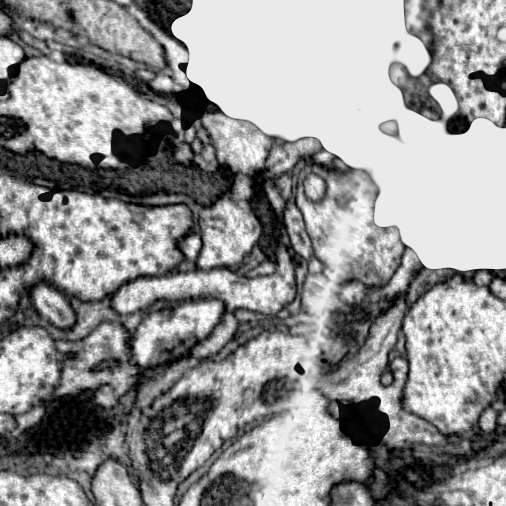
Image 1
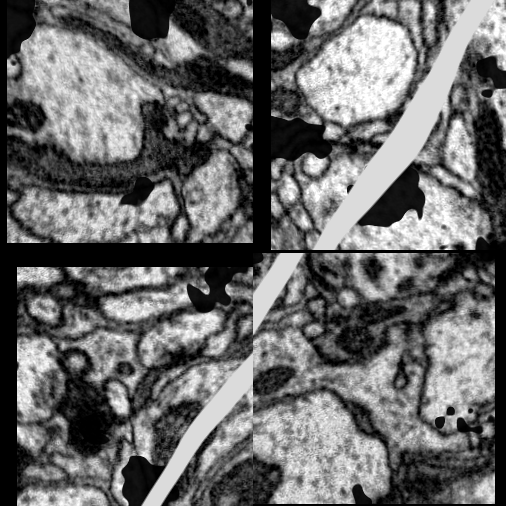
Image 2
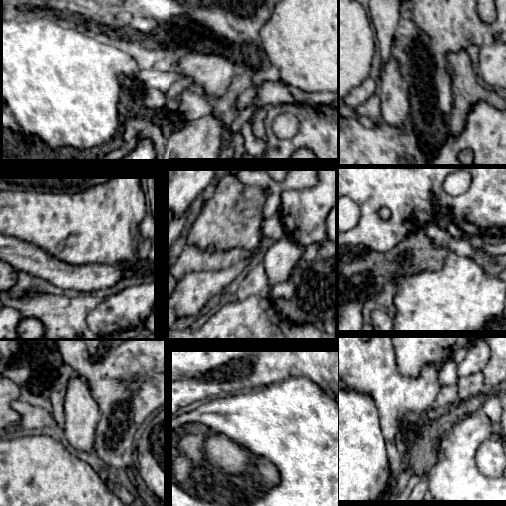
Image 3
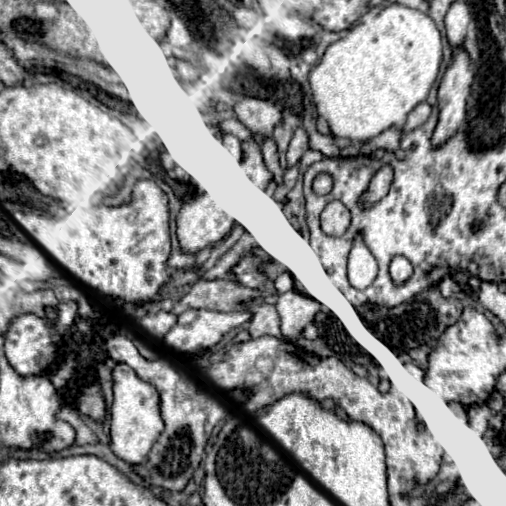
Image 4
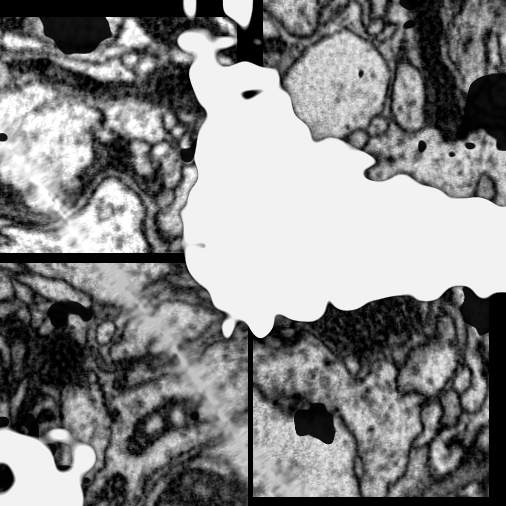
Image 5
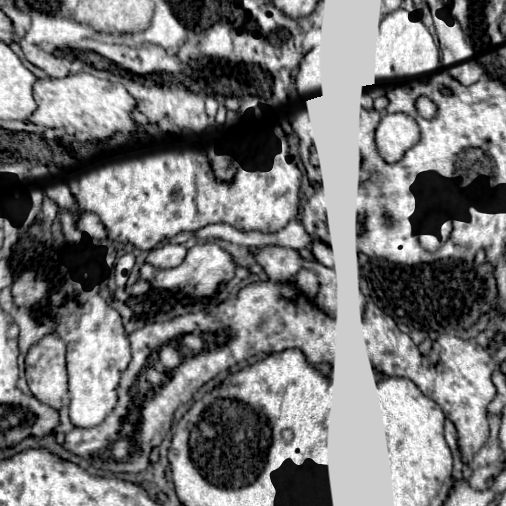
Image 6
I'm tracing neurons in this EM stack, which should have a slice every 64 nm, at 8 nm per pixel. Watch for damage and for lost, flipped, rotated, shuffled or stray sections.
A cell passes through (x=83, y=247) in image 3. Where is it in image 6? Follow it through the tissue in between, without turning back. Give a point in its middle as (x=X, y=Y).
(x=157, y=181)

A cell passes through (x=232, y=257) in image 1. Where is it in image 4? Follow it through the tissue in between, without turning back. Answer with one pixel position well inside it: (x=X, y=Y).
(x=204, y=223)

